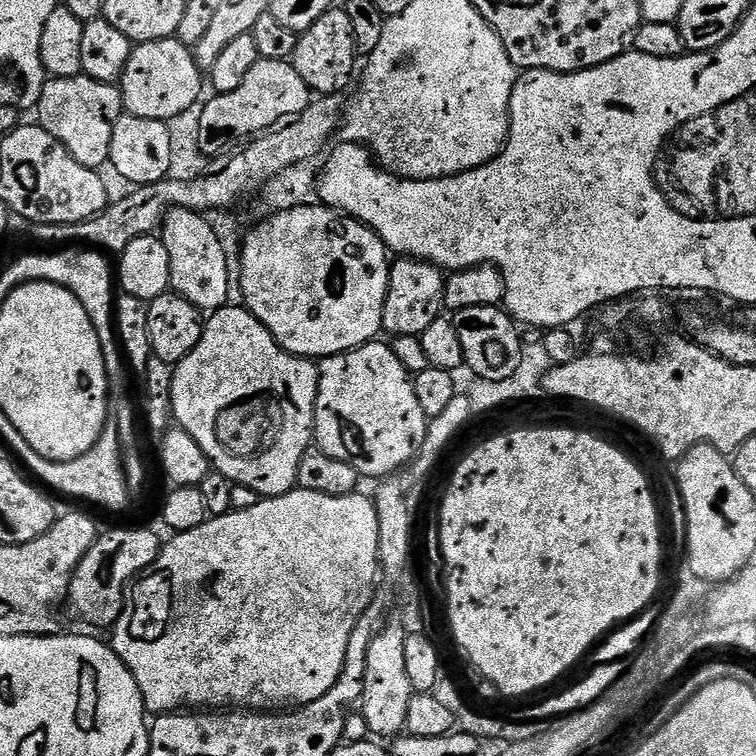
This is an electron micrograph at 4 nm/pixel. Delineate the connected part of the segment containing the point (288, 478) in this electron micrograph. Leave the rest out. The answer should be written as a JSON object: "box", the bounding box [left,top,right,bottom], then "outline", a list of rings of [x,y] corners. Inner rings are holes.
{"box":[170,306,320,498],"outline":[[[225,306],[204,321],[204,333],[170,376],[175,423],[202,446],[209,465],[233,484],[250,486],[261,498],[285,496],[297,487],[298,466],[314,440],[320,369],[311,359],[287,352],[243,306]]]}

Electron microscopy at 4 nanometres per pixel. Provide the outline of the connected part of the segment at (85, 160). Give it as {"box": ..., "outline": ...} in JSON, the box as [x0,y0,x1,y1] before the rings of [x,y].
{"box":[34,74,124,170],"outline":[[[83,74],[74,78],[48,78],[34,112],[40,115],[39,127],[45,128],[58,142],[62,142],[74,162],[100,170],[103,164],[105,167],[109,163],[110,138],[124,112],[124,97],[116,84],[98,82]]]}

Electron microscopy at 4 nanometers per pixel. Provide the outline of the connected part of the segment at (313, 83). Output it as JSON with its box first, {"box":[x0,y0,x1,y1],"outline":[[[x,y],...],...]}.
{"box":[290,6,356,96],"outline":[[[339,6],[329,8],[310,30],[299,33],[296,49],[290,63],[302,74],[302,82],[320,96],[334,96],[343,93],[352,80],[356,68],[356,21],[351,11],[343,12]]]}

